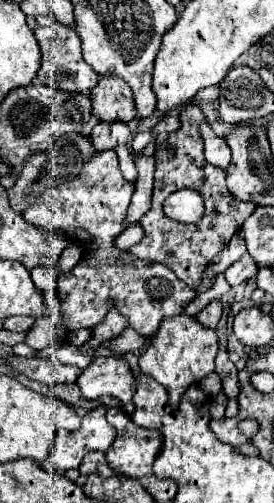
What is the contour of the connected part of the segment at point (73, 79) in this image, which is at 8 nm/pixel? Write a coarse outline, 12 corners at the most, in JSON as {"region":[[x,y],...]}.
{"region":[[37,26],[39,84],[87,92],[99,76],[73,28]]}

